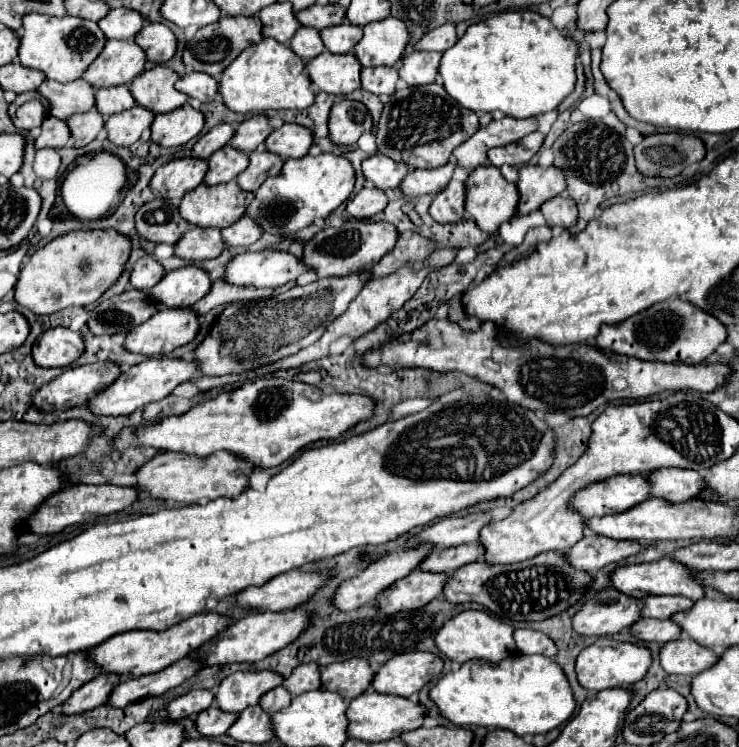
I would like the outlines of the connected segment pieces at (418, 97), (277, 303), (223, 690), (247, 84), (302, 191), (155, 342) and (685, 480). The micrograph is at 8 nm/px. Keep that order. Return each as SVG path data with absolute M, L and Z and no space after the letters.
M439 82L427 84L423 88L401 86L385 102L381 118L375 126L377 152L389 156L395 162L405 162L411 168L439 168L447 164L451 152L463 144L479 128L479 118L467 110L459 108Z
M367 272L315 280L305 286L295 286L279 296L229 304L211 326L207 338L197 346L193 362L205 376L223 376L241 374L249 368L261 368L297 354L301 348L311 346L323 336L325 328L347 310L347 304L359 294L367 280Z
M251 670L251 672L235 672L221 680L215 702L223 712L239 714L249 706L255 706L259 698L271 688L279 686L283 678L271 670Z
M263 38L259 44L245 48L221 74L219 78L219 94L223 104L231 112L265 112L265 110L303 110L309 108L315 100L315 94L309 90L311 80L303 72L305 60L295 56L289 46L279 44L277 40Z
M319 154L319 156L303 156L303 158L287 158L277 176L267 178L259 190L255 190L255 198L245 210L245 216L255 220L265 234L295 234L315 220L327 218L337 206L341 206L353 192L355 172L347 158L335 154Z
M161 308L139 328L133 328L125 338L125 350L167 356L175 348L191 342L197 336L199 322L191 308Z
M657 468L647 474L651 496L659 496L671 502L691 500L703 488L703 478L693 470L683 468Z

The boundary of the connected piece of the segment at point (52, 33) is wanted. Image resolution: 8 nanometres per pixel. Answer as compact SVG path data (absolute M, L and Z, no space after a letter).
M27 14L23 16L23 32L19 46L19 62L25 68L41 70L49 80L73 82L81 78L87 66L101 54L107 38L99 26L91 20L75 16L47 16L47 14Z

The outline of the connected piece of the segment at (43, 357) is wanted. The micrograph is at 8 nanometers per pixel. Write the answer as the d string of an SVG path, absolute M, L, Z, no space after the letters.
M59 326L41 334L31 348L31 356L41 368L65 368L83 354L83 348L85 344L79 332Z

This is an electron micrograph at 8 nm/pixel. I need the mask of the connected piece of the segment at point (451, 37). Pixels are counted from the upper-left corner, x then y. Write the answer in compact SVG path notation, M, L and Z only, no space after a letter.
M450 22L437 27L421 38L415 44L415 50L435 50L435 52L445 52L445 48L449 48L451 44L455 44L458 40L454 24Z

